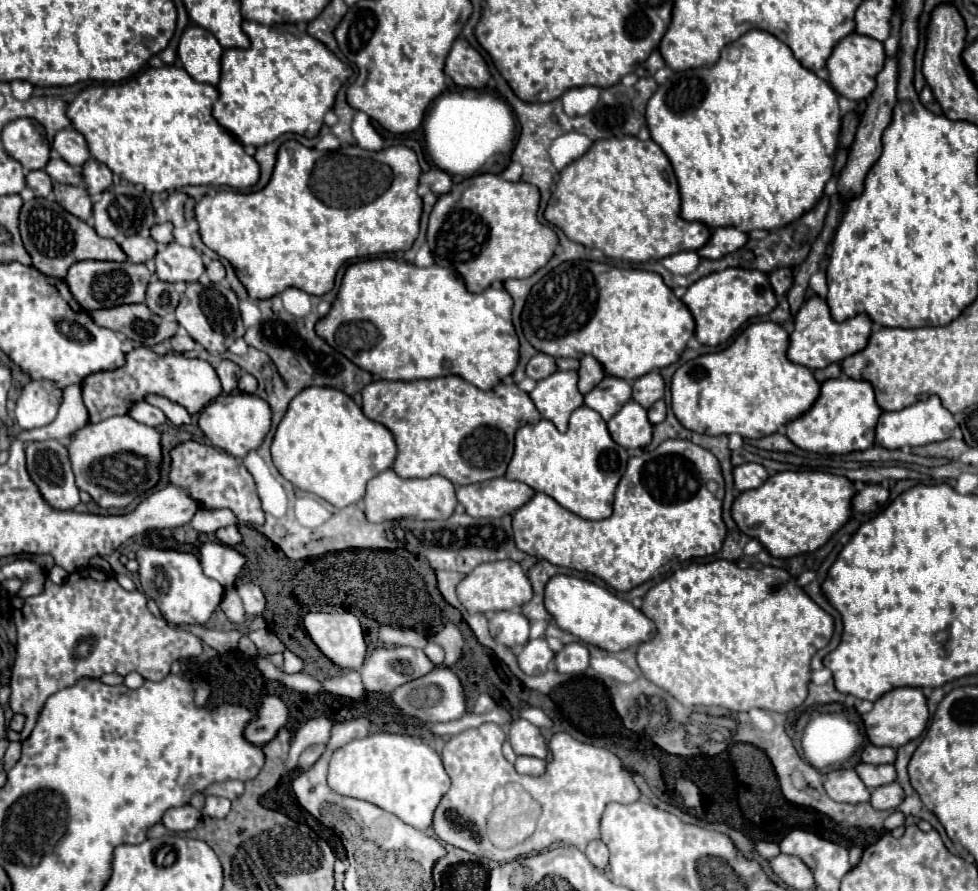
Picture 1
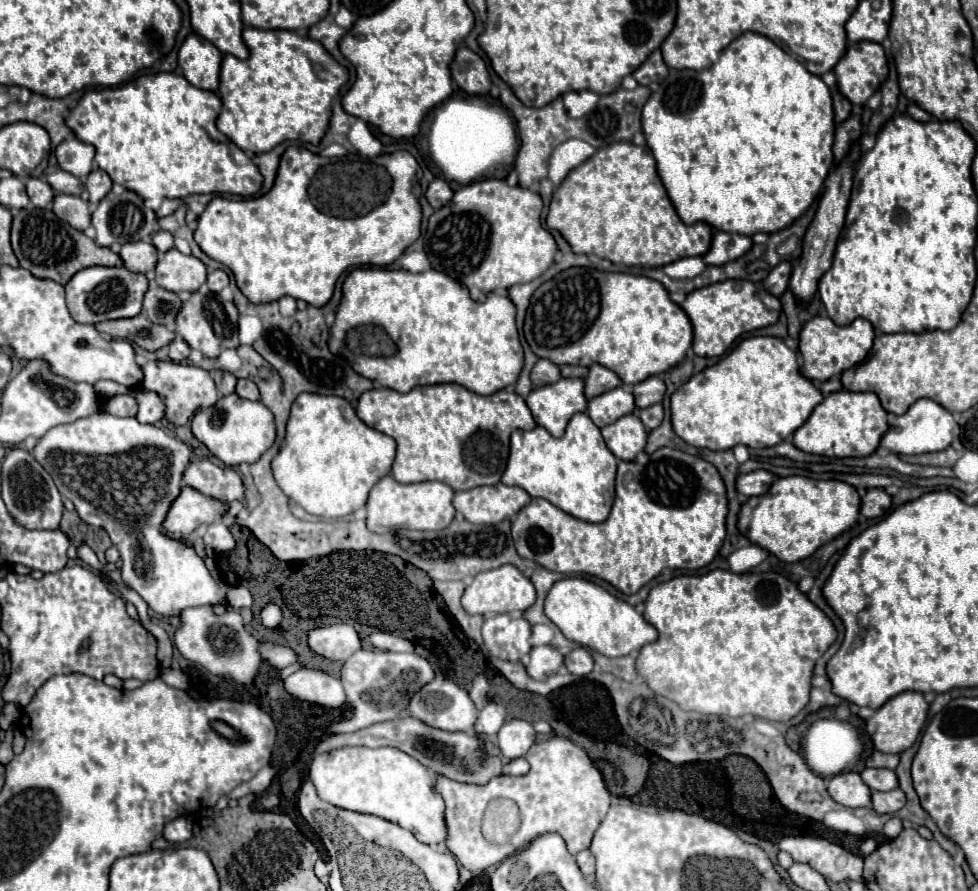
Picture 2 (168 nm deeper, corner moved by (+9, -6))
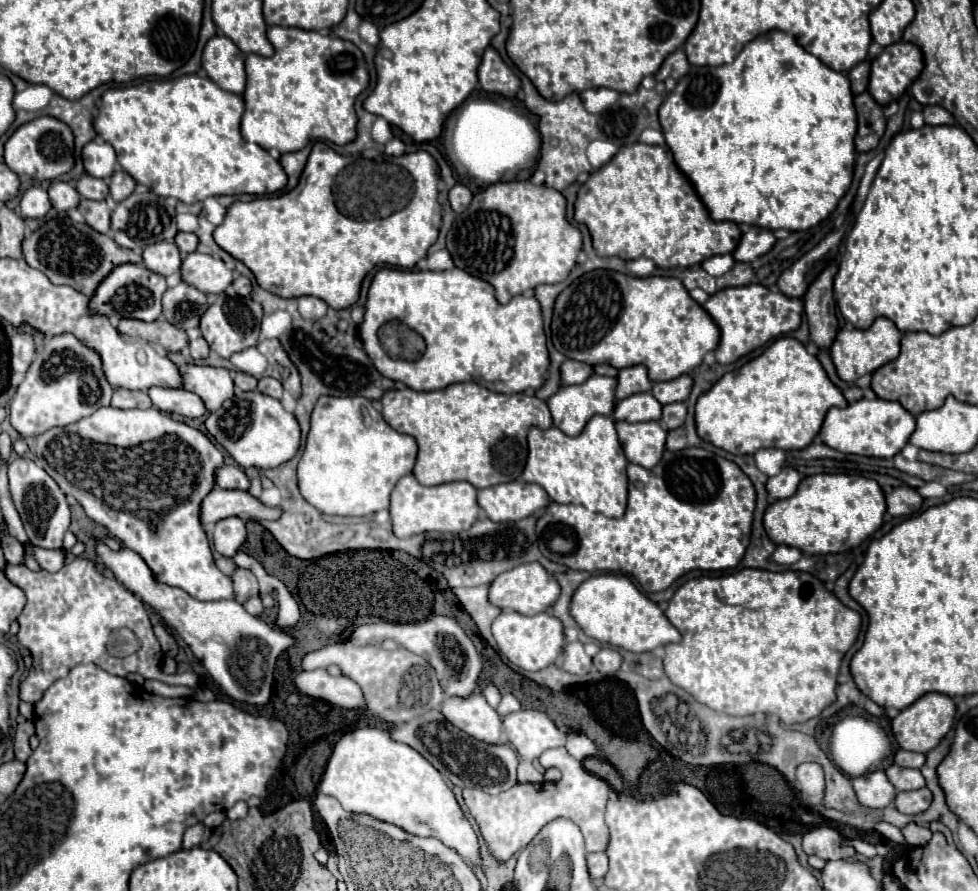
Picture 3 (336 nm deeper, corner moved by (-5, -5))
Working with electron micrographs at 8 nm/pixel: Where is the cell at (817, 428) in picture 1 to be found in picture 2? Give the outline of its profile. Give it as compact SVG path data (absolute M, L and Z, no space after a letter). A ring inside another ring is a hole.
M840 390L828 394L810 414L810 418L794 432L792 442L796 448L834 458L864 458L870 456L878 444L880 436L888 432L888 412L884 412L878 396L874 392L848 392Z

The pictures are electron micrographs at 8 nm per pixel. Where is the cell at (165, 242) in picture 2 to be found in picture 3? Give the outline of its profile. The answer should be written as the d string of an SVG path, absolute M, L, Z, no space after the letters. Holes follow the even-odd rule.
M178 233L176 235L176 247L182 251L182 253L192 253L198 245L198 237L194 233Z

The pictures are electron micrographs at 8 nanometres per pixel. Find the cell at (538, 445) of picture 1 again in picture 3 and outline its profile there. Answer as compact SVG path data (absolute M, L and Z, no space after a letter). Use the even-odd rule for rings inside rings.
M594 415L578 437L568 437L558 427L528 431L528 459L522 481L544 487L556 503L578 503L606 517L622 517L628 501L628 459L618 441L614 419Z

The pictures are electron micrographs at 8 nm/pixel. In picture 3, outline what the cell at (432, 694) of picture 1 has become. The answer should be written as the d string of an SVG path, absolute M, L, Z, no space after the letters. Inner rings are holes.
M472 693L468 697L446 697L440 707L442 715L458 729L470 737L484 743L502 743L502 719L482 697L482 693Z

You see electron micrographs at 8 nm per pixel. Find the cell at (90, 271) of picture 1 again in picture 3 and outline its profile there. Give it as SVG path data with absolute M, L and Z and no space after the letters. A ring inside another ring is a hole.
M124 263L124 265L118 265L110 275L106 275L100 281L94 295L90 297L88 307L92 315L104 315L110 321L120 321L124 317L140 319L140 321L154 321L162 313L160 299L164 291L166 291L166 279L162 275L148 271L146 267L142 267L142 263L140 265Z

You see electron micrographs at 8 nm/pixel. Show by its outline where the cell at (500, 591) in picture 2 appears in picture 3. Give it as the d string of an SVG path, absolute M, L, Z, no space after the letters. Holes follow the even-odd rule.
M522 563L510 571L500 573L488 589L488 601L500 609L512 609L522 615L538 615L554 605L554 601L560 595L560 587L540 563Z

